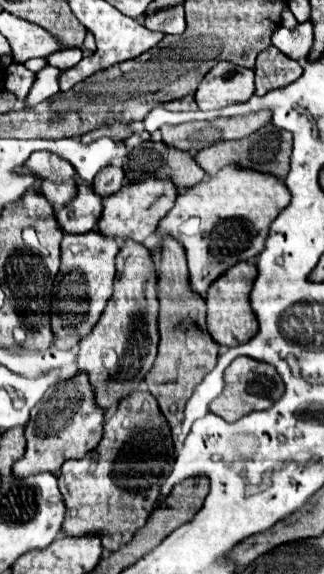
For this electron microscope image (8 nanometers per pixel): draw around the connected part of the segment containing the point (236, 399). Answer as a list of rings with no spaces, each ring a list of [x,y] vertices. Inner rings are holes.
[[[238,356],[226,368],[224,380],[226,380],[226,386],[224,386],[222,394],[210,402],[210,412],[224,418],[226,422],[236,422],[238,418],[246,416],[248,412],[254,412],[254,410],[266,410],[284,394],[284,382],[278,376],[278,372],[274,370],[274,366],[270,366],[266,362],[258,362],[248,356]]]

